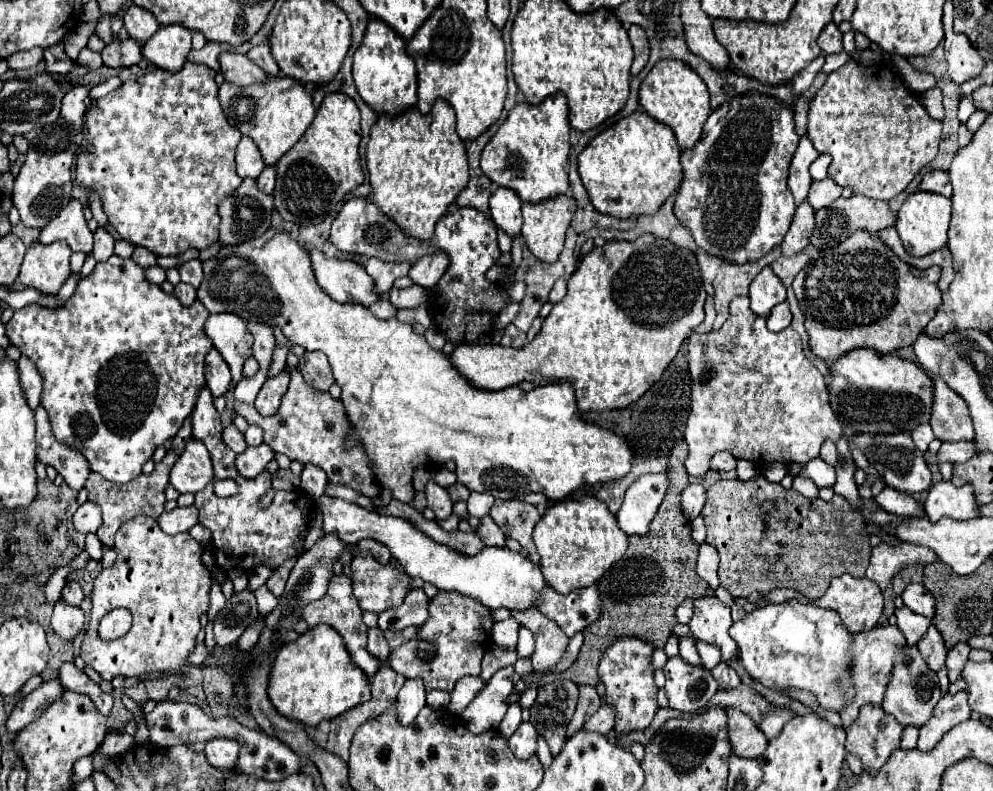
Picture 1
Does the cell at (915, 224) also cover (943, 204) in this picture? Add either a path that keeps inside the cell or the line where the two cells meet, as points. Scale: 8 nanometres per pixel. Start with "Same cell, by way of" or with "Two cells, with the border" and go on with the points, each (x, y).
Same cell, by way of (929, 216)

